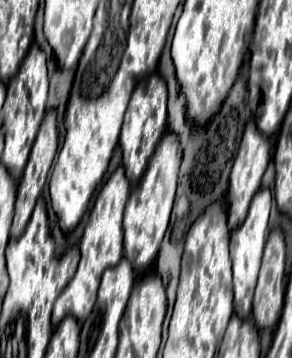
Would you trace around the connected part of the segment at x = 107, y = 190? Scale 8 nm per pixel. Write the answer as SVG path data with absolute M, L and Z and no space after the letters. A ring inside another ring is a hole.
M117 168L111 174L111 178L103 184L101 192L97 194L95 206L93 206L93 210L89 214L89 222L87 222L83 238L79 242L81 262L79 262L79 268L77 268L73 280L65 286L65 290L59 294L59 298L55 302L53 326L57 326L65 316L75 316L75 320L83 322L91 314L91 310L95 306L101 274L107 268L117 266L119 260L123 258L123 228L121 228L121 220L123 220L123 210L125 210L125 204L127 204L127 198L129 198L129 188L131 188L131 184L127 182L125 170Z

